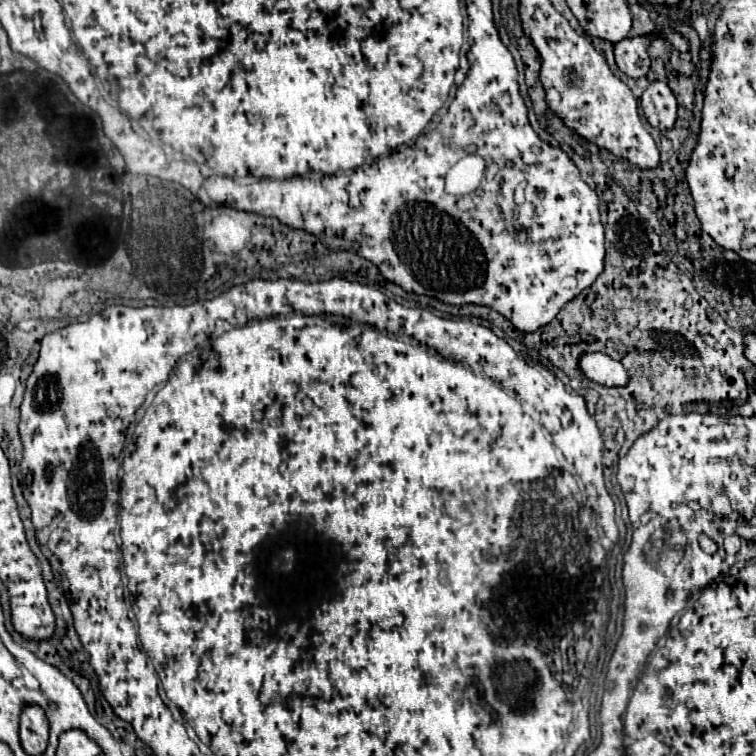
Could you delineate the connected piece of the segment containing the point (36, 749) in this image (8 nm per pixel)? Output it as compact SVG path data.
M25 704L21 712L21 746L27 754L45 752L49 742L49 720L37 704Z

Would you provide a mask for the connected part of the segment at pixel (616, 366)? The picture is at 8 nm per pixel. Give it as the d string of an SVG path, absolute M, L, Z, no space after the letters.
M601 352L581 356L579 366L589 380L593 380L601 386L615 388L615 386L625 386L629 382L629 374L627 374L625 366Z

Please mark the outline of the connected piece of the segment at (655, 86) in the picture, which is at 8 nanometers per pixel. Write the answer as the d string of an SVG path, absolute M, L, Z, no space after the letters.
M651 82L641 96L641 108L651 126L659 130L673 128L677 118L677 100L667 84Z

